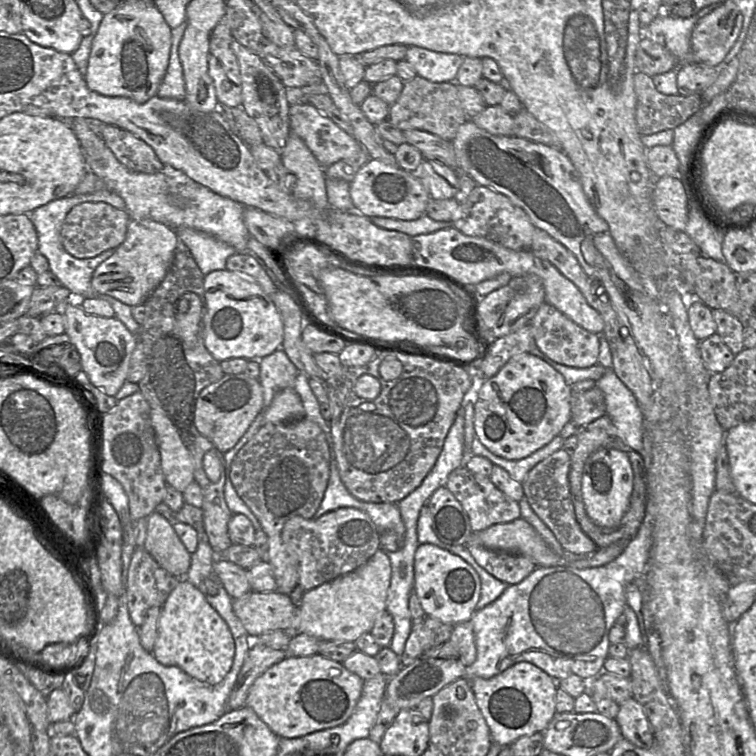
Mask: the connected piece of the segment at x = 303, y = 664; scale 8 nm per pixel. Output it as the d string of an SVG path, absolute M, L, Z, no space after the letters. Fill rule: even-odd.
M320 654L286 657L255 680L248 692L245 706L250 707L279 738L298 738L343 724L351 716L361 696L363 685L364 680L347 670L343 663Z

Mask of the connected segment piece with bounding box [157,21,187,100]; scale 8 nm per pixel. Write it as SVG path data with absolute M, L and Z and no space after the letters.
M184 21L178 27L171 30L172 39L169 64L157 91L157 95L161 98L176 100L184 100L185 98L186 90L184 75L178 49L186 27L187 21Z

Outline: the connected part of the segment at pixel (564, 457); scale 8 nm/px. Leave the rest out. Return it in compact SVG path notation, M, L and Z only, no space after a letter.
M560 449L535 465L522 482L524 497L532 510L551 530L562 549L576 555L592 554L598 548L579 525L571 500L569 471L570 456Z

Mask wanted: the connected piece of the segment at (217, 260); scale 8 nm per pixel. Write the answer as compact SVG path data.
M180 227L174 230L178 239L189 248L204 275L215 270L226 269L227 259L237 253L233 246L206 233L188 227Z

